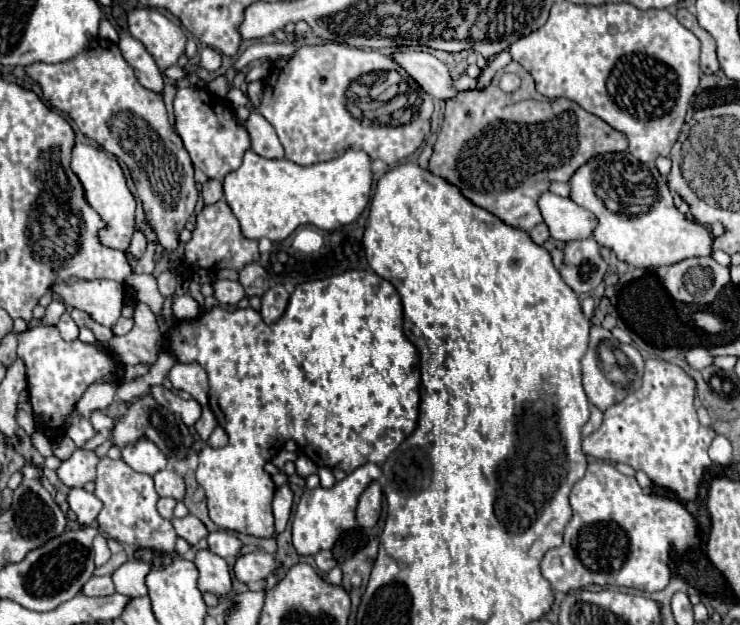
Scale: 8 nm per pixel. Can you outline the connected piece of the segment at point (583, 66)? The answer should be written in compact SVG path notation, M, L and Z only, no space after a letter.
M554 3L544 27L528 37L512 43L510 55L534 79L536 91L548 99L566 97L582 109L598 115L614 129L626 133L630 153L642 163L668 157L672 145L678 141L688 103L700 83L700 41L688 31L672 11L648 9L640 11L630 3L606 5L574 5Z

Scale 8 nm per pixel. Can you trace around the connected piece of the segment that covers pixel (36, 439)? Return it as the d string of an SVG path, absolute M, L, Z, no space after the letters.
M34 432L31 435L31 443L44 458L53 455L52 443L45 434Z

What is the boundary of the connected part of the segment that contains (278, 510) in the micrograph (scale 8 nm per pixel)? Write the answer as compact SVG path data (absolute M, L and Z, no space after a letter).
M282 485L276 489L274 501L272 501L272 511L274 511L274 519L276 519L276 533L284 531L288 517L290 517L290 509L292 509L292 491L288 485Z

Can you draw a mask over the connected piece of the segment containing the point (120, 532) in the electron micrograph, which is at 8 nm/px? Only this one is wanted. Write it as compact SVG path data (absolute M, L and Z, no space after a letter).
M100 457L100 463L96 467L96 479L94 479L94 495L104 503L102 511L98 513L98 529L120 543L134 545L134 547L146 547L156 549L160 553L174 553L176 545L176 531L172 531L172 523L168 519L162 519L156 511L158 493L154 489L152 475L138 473L130 465L126 465L124 459L110 459Z

